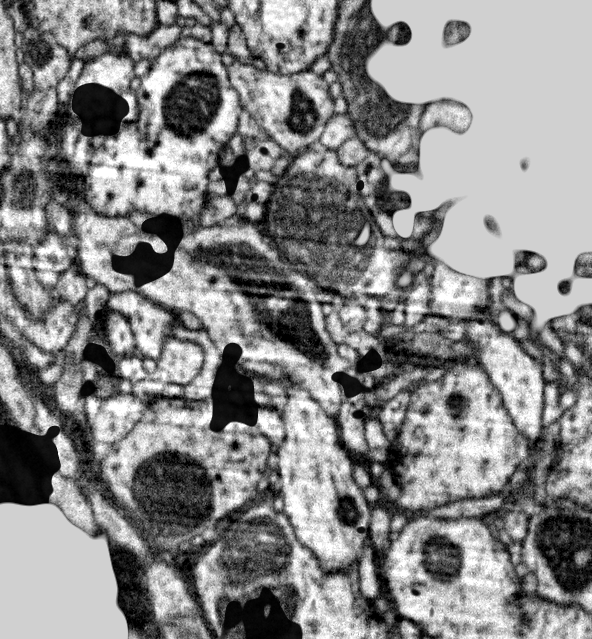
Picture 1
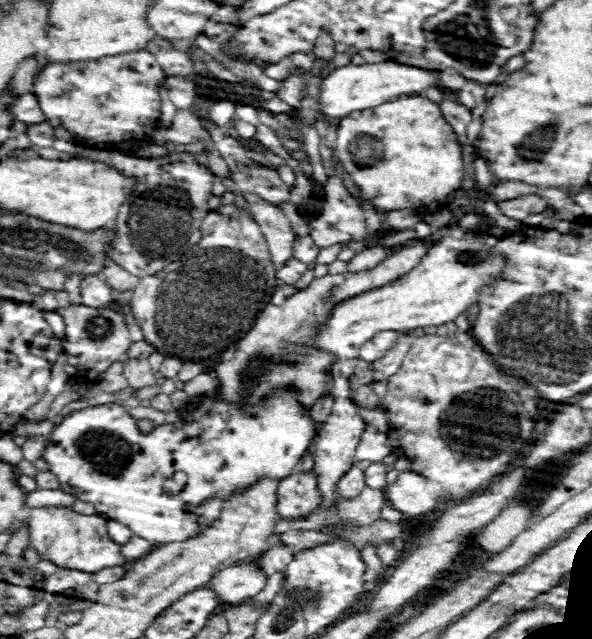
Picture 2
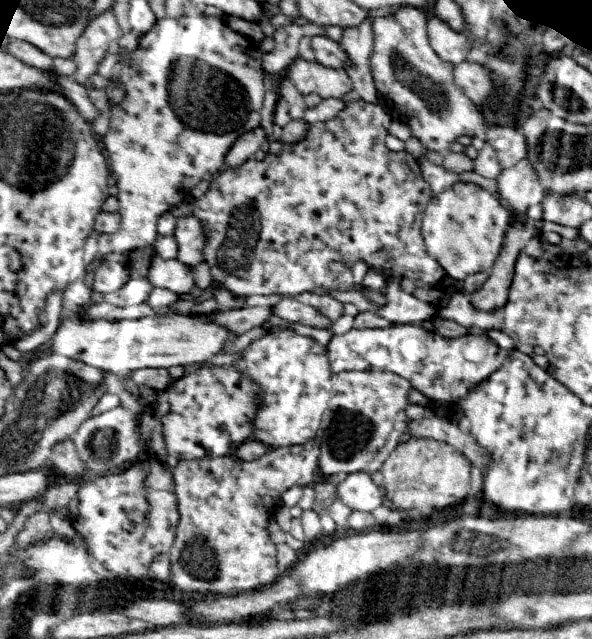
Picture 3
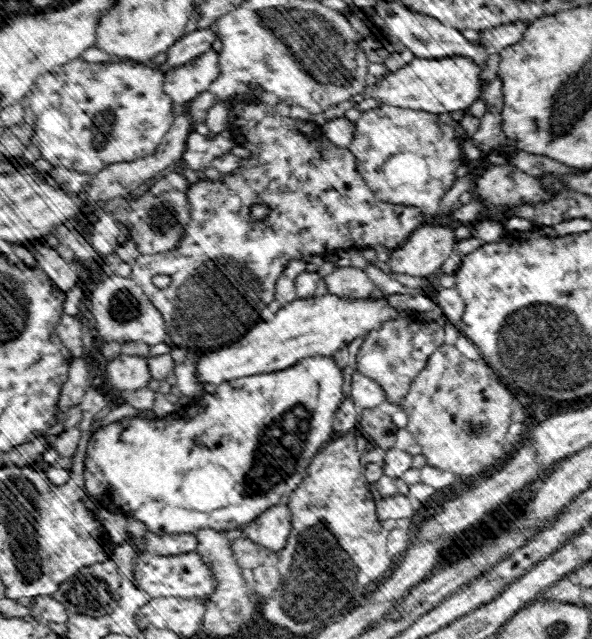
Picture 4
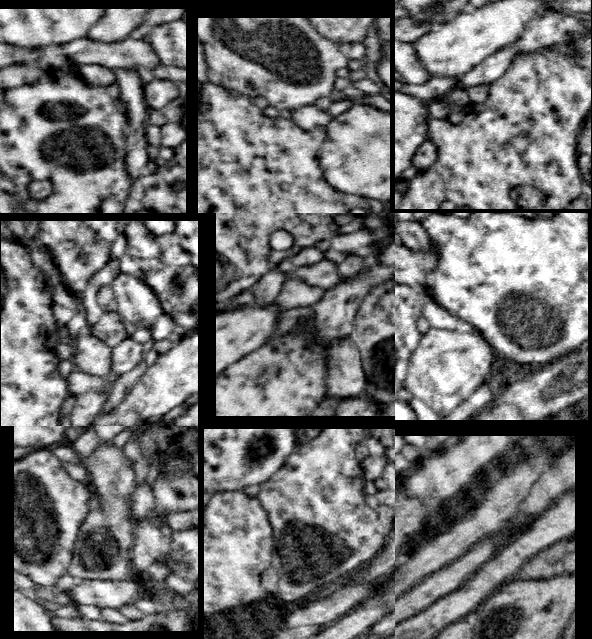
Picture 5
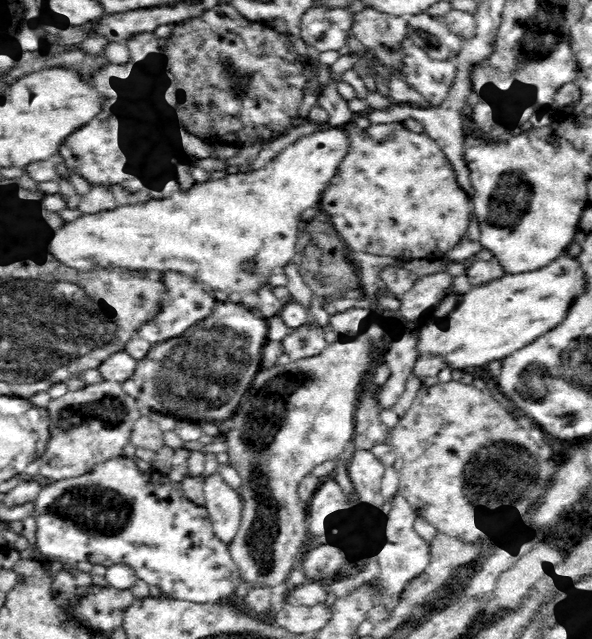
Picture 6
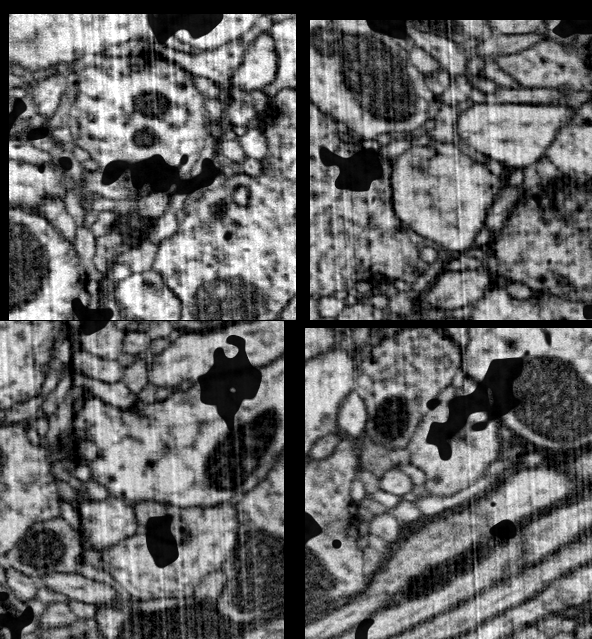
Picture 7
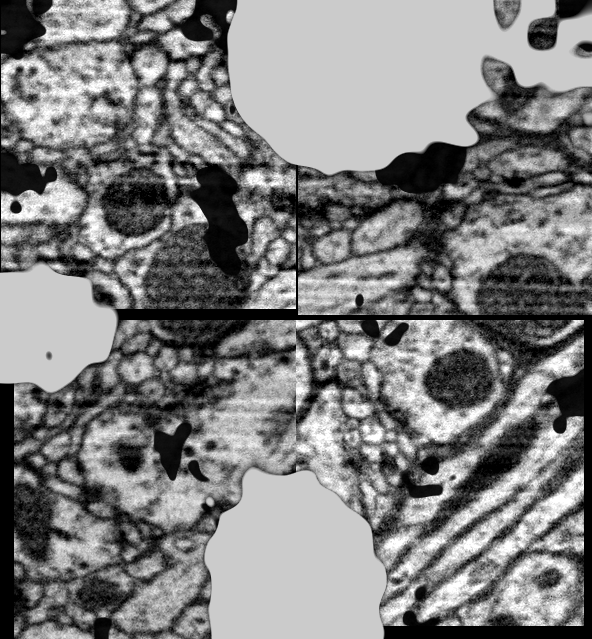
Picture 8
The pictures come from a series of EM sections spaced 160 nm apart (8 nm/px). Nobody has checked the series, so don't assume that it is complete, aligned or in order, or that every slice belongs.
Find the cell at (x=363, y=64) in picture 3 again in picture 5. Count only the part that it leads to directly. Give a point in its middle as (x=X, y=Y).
(x=175, y=44)

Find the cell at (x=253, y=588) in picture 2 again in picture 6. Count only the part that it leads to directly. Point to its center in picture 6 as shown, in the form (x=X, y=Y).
(x=296, y=617)

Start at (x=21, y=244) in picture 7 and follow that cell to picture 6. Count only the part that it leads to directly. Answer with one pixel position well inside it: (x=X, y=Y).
(x=17, y=432)

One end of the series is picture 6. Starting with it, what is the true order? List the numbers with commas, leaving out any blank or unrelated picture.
6, 1, 2, 8, 4, 7, 5, 3

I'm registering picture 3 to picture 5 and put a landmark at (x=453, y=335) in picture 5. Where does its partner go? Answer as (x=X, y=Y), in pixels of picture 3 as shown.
(x=437, y=444)

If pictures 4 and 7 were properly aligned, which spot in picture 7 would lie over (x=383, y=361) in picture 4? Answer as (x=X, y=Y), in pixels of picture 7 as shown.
(x=384, y=383)

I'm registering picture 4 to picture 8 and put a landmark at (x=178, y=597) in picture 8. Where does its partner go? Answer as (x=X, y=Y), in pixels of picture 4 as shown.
(x=160, y=606)

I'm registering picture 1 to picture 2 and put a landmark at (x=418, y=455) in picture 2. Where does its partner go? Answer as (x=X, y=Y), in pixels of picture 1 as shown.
(x=149, y=427)

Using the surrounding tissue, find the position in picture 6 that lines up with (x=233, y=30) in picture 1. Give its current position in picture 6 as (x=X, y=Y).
(x=29, y=482)

